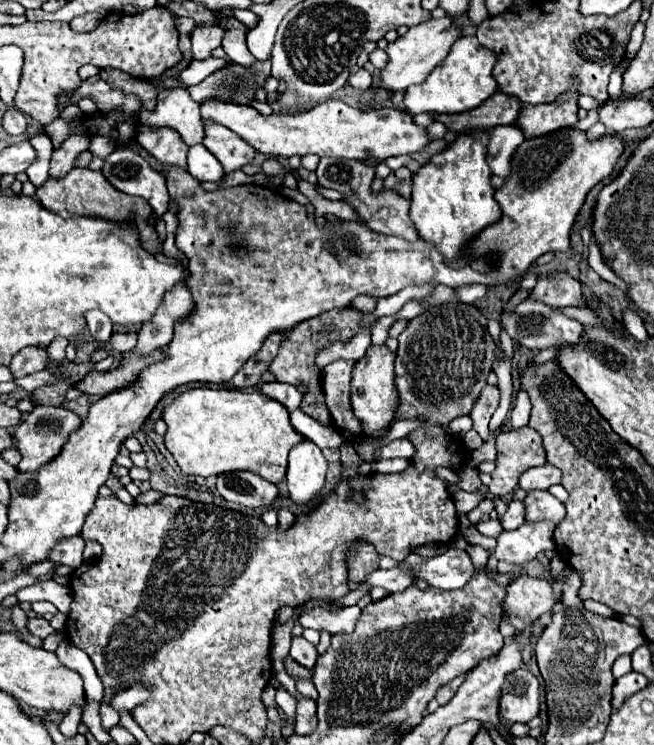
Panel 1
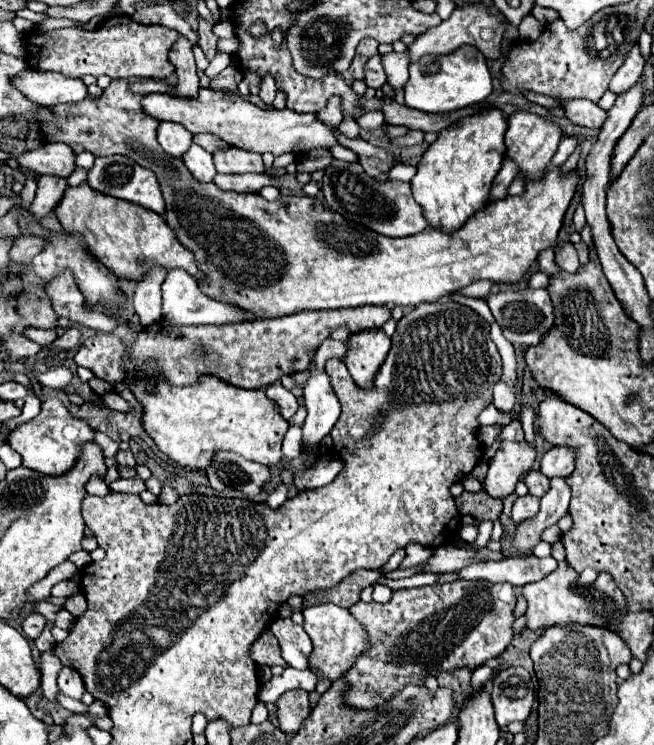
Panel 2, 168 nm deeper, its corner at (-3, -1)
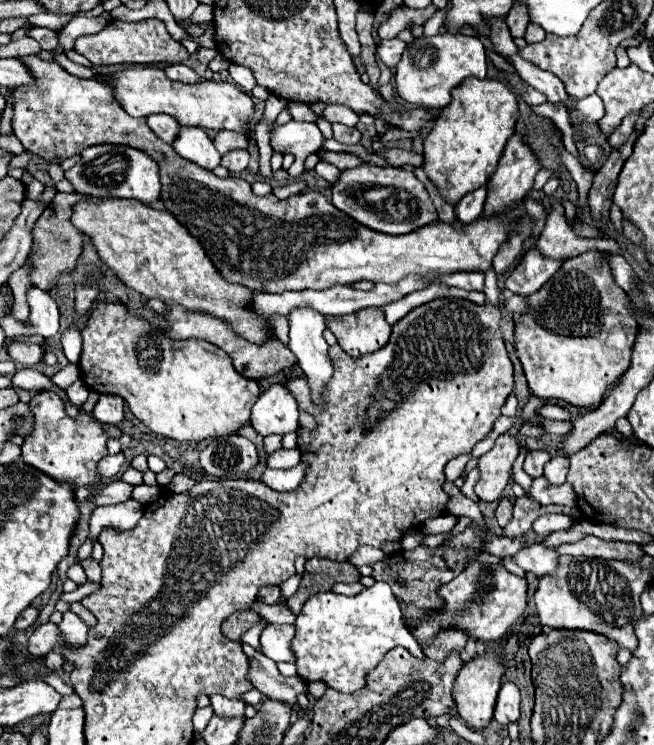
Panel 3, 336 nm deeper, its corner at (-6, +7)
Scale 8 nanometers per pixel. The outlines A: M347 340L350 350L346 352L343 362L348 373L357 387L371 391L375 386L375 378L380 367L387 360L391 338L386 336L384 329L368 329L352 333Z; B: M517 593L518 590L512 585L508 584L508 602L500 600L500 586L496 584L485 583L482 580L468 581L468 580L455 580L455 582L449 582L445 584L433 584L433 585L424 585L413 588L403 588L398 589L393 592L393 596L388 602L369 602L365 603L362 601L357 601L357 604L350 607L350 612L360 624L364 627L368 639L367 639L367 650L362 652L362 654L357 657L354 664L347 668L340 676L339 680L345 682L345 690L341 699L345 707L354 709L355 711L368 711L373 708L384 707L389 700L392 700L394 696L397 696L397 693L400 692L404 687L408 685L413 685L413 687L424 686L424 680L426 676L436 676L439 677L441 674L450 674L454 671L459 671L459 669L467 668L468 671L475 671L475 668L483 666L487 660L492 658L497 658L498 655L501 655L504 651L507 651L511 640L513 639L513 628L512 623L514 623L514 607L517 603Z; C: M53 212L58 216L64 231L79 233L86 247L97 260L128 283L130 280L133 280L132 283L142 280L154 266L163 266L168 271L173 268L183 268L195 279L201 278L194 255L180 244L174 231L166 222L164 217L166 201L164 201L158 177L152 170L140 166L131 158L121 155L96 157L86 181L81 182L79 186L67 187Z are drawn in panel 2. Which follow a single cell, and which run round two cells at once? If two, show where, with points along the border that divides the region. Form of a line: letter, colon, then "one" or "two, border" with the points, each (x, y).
A: one
B: one
C: two, border (85, 182), (97, 191), (138, 203), (163, 216)

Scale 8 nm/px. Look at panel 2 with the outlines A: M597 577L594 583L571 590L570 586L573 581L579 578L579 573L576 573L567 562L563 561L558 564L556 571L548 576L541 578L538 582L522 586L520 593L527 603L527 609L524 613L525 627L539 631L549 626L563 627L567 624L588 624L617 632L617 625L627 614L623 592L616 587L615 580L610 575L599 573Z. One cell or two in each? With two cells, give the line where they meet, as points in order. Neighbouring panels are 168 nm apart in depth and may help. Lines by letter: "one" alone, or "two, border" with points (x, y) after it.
A: one

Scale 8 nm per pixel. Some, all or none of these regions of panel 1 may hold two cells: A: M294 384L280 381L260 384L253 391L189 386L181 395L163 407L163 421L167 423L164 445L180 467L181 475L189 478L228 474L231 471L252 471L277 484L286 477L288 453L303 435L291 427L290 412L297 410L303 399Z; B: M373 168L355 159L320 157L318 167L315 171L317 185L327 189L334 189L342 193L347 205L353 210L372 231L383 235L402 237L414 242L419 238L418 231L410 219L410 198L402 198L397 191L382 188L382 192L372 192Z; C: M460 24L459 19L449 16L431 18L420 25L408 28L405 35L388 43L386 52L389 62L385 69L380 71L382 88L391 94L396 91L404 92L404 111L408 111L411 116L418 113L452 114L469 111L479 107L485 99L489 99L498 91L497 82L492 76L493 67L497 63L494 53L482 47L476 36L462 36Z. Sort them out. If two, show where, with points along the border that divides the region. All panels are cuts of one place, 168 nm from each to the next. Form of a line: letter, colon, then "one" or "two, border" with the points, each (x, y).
A: two, border (256, 389), (274, 398), (289, 412)
B: one
C: two, border (461, 36), (452, 44), (447, 54), (422, 81), (410, 85), (404, 92)

